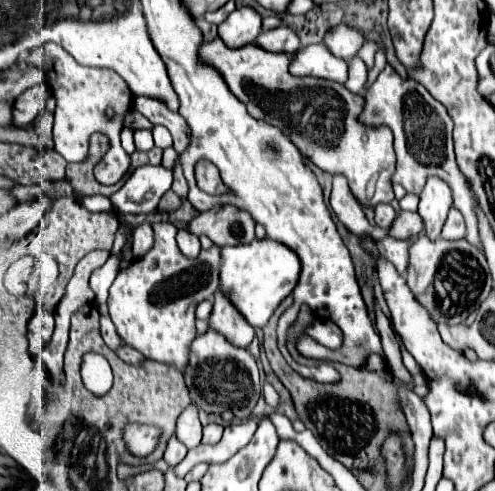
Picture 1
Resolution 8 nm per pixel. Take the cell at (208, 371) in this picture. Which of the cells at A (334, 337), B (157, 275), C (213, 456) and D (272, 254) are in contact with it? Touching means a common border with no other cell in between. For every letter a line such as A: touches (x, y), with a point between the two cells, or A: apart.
A: apart
B: touches (189, 354)
C: touches (244, 420)
D: apart

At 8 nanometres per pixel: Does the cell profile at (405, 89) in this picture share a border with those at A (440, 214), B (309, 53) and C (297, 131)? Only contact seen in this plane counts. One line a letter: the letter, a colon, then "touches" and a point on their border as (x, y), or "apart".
A: touches (445, 184)
B: apart
C: touches (365, 122)

